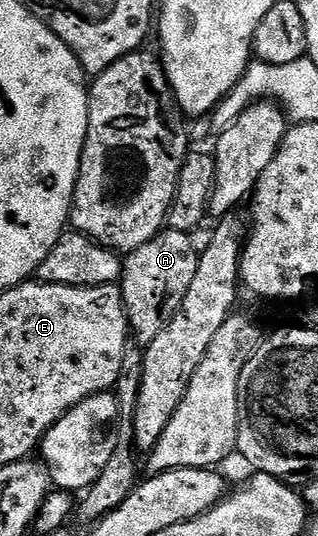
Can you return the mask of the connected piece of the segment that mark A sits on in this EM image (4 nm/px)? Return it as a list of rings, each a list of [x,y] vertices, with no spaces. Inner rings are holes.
[[[165,230],[150,238],[146,246],[138,246],[138,250],[123,257],[118,287],[124,299],[128,326],[137,345],[146,346],[154,342],[186,299],[200,261],[198,244],[196,248],[192,239],[187,232]]]

